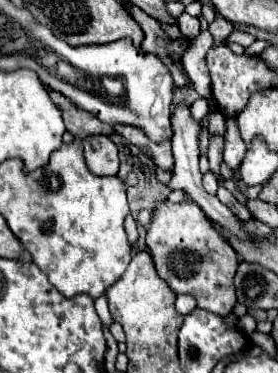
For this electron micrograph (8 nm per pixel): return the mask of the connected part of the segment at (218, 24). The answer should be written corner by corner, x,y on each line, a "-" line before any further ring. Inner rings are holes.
216,18
210,26
208,26
208,32
214,36
214,44
212,46
220,46
220,44
226,44
226,38
232,34
234,26
232,22
224,20
224,18

